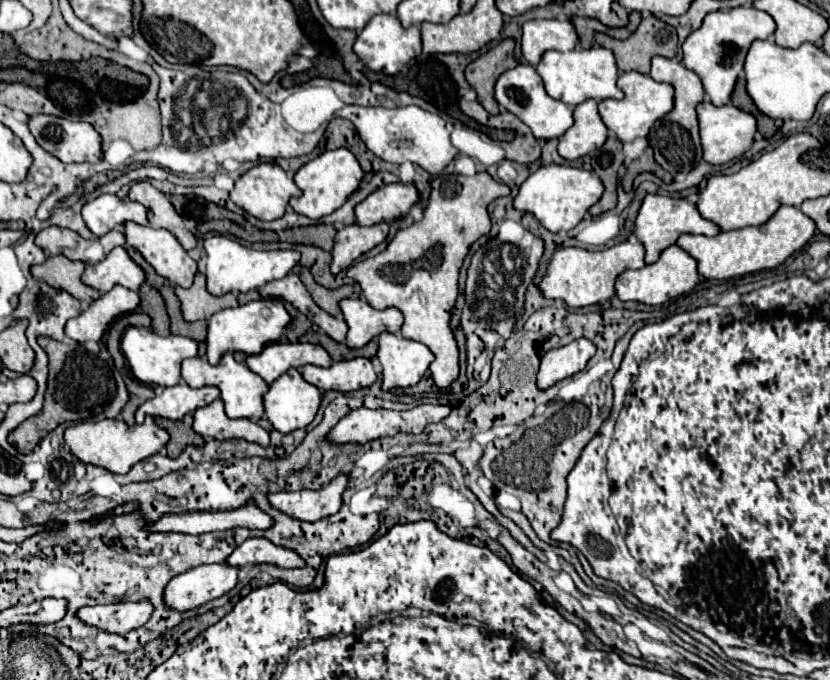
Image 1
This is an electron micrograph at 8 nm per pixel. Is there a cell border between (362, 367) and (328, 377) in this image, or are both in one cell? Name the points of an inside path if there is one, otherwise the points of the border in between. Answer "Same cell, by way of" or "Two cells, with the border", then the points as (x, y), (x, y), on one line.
Same cell, by way of (345, 367)

